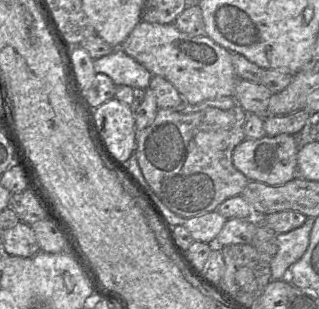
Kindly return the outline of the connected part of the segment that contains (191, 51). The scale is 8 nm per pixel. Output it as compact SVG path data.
M141 20L119 47L153 75L171 82L190 104L221 97L234 97L239 80L232 54L209 36L191 36L179 31L173 23L156 24Z

